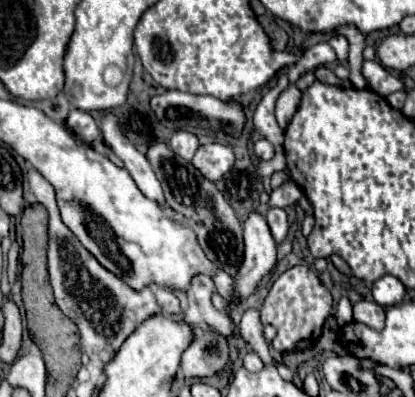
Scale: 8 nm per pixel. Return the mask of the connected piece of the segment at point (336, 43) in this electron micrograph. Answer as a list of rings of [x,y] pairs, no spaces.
[[[333,35],[328,43],[334,49],[337,59],[340,61],[346,61],[349,52],[349,43],[347,39],[342,35]]]

